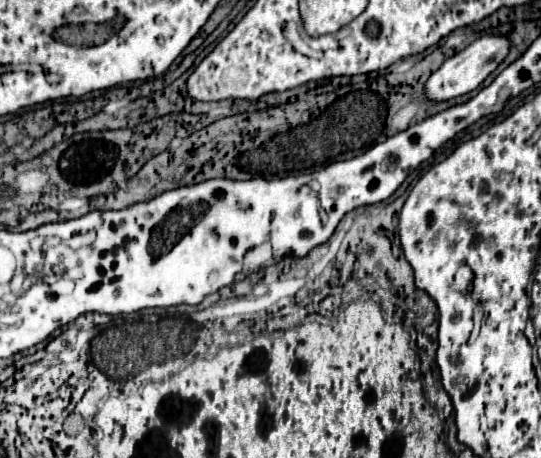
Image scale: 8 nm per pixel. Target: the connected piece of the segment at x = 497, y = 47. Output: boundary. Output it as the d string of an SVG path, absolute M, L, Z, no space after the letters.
M484 35L484 37L476 39L464 51L446 59L442 63L442 67L430 75L430 79L426 81L426 99L434 101L434 103L442 103L442 101L450 101L454 97L474 91L504 61L508 51L510 51L510 41L506 37Z

